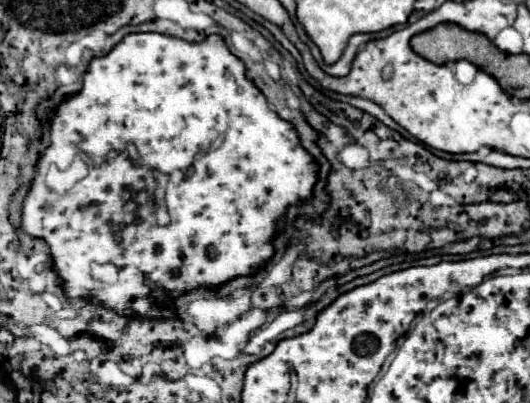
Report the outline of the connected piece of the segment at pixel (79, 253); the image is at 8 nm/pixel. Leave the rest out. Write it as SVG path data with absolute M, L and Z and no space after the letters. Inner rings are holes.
M133 33L127 35L109 55L105 57L97 57L91 61L85 77L83 77L83 89L77 95L71 95L57 111L57 115L53 117L53 125L51 125L51 147L43 153L43 159L39 161L37 169L35 169L35 179L31 183L29 195L23 203L23 223L21 227L31 235L31 237L41 237L49 243L51 247L51 255L55 261L55 271L63 277L65 281L65 289L67 289L67 297L69 299L79 299L79 297L87 297L91 295L95 301L101 301L103 305L115 309L119 315L143 315L143 317L175 317L173 307L169 309L157 309L151 301L149 301L149 293L153 289L153 281L159 281L167 291L169 297L179 297L181 293L201 287L201 285L221 285L233 277L239 275L251 275L257 267L261 267L271 255L273 255L273 247L271 247L271 239L273 233L277 229L277 219L285 213L287 205L297 203L299 199L305 199L311 195L313 185L317 181L317 165L313 161L313 157L301 147L299 137L295 133L295 129L291 127L289 121L281 121L281 117L269 109L269 103L265 99L261 99L259 89L247 81L245 77L245 65L233 57L229 53L229 49L225 47L223 39L219 35L209 35L205 41L201 43L189 43L183 39L175 39L175 37L167 37L167 35L159 35L159 33ZM127 145L135 145L137 147L137 155L139 159L133 159L127 153ZM109 151L119 151L117 159L105 161L99 169L89 169L91 173L81 179L81 183L75 185L75 189L71 189L65 195L57 195L53 191L47 189L45 185L45 175L49 165L57 165L59 169L69 167L69 163L75 157L85 159L87 163L91 163L87 157L103 157ZM153 171L159 173L167 173L169 175L169 193L165 197L165 205L169 211L169 225L159 225L155 219L155 213L151 213L151 199L153 197L153 189L155 189L155 177ZM91 263L113 263L119 269L119 281L115 285L105 285L93 279L91 275Z

